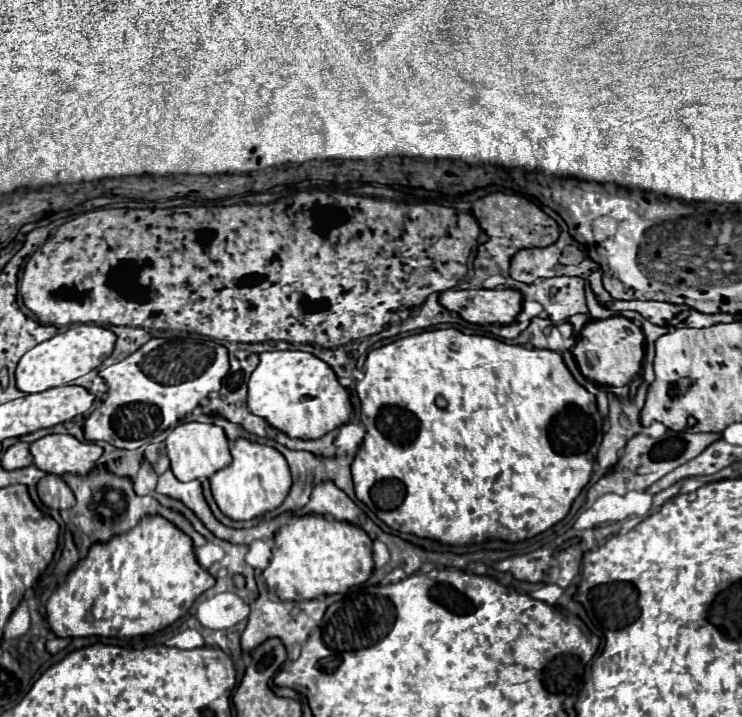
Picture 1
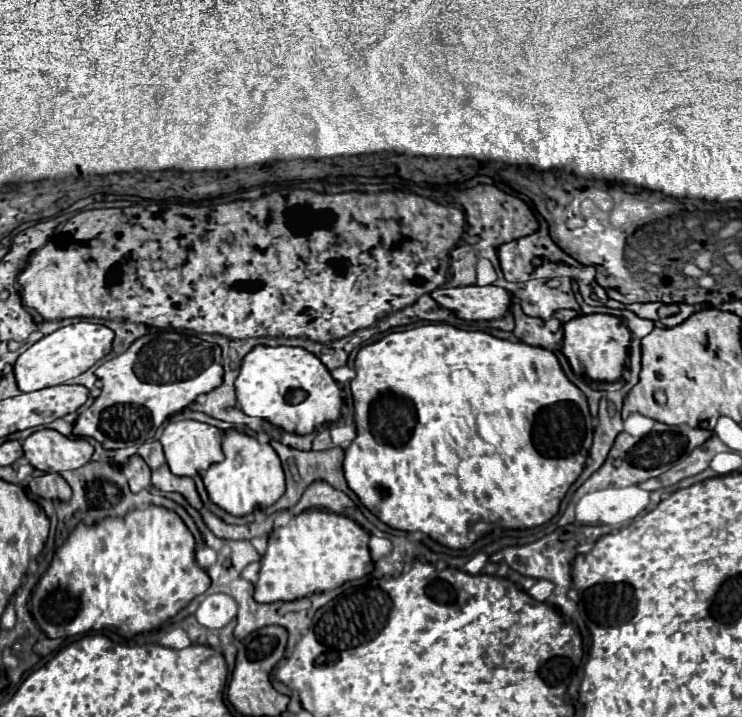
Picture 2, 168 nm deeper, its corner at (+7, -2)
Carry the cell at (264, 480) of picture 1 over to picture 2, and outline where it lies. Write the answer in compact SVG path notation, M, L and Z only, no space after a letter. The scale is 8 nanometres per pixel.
M228 429L222 439L222 449L224 461L210 465L210 469L204 475L206 491L218 507L228 511L230 515L240 517L256 509L274 505L280 499L280 495L286 491L284 471L270 443L258 443L256 437L238 433L236 429Z

